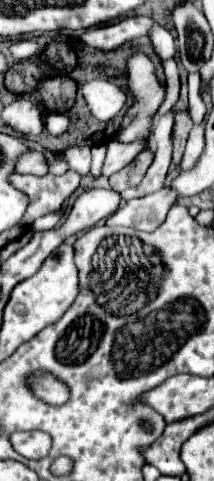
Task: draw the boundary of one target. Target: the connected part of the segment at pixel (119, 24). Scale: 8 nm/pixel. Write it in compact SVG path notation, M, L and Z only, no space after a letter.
M126 17L126 19L120 19L110 25L86 29L80 35L80 41L92 49L112 51L112 49L118 49L120 45L124 45L126 41L148 35L150 27L154 23L156 21L152 17Z

